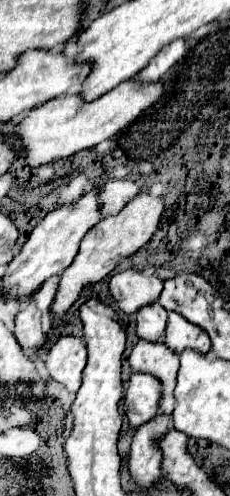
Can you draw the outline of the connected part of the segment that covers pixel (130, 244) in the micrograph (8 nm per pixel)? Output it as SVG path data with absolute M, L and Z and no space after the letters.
M140 193L118 215L102 219L98 225L94 225L82 239L78 255L76 255L74 263L70 265L70 269L66 269L60 275L58 293L50 307L50 313L54 317L62 319L68 313L68 309L76 303L76 299L80 297L80 291L84 287L102 281L110 271L114 271L118 257L124 259L124 257L134 255L154 235L162 211L164 211L164 201L160 197L154 197L150 193Z

